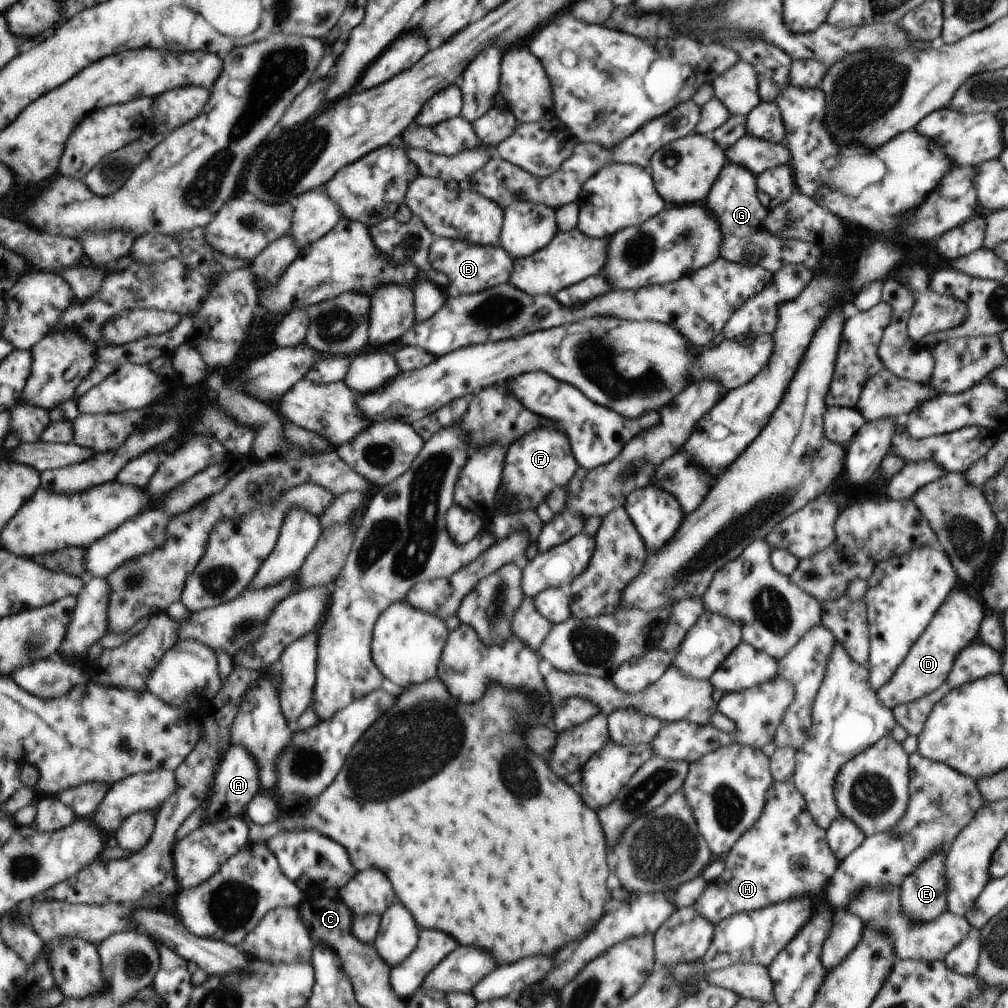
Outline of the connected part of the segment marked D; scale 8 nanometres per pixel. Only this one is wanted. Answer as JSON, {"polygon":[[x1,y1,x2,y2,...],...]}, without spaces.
{"polygon":[[956,588,948,594,948,602,940,606,940,614,936,614,936,622,931,622,928,630,914,645,900,670,888,685,876,691,877,698,883,706,892,710,934,693,950,676,955,659,972,641,978,640,979,630,984,619,984,604,972,596,968,590]]}

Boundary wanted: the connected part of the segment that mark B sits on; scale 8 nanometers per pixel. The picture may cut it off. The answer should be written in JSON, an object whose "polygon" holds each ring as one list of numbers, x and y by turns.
{"polygon":[[437,237,432,246,430,246,429,259,434,270,448,277,449,285,446,289,448,296,452,298,456,298,456,296,461,294,482,292,482,290,494,288,494,286,499,284,508,284,511,274,514,272,514,259,499,244,498,246,478,246,478,244,470,244,470,242,462,242,462,240]]}

